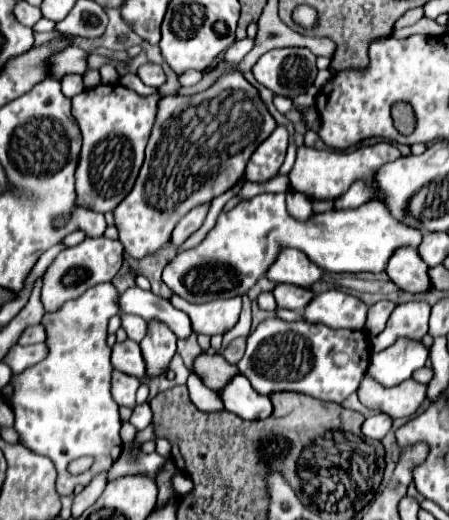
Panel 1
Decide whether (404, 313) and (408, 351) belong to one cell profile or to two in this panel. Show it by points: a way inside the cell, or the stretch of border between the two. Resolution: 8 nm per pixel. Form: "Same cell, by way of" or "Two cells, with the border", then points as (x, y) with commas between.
Two cells, with the border (371, 354), (382, 352), (389, 348), (389, 346), (394, 346), (395, 342), (402, 339), (422, 342)

